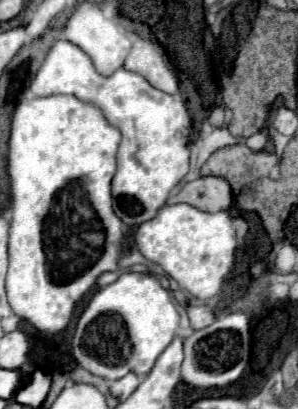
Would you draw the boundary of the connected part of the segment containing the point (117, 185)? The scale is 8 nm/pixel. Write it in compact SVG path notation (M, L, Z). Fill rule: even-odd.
M57 40L33 78L31 92L35 96L71 94L83 102L95 104L107 122L119 128L123 138L117 152L117 172L111 180L111 196L115 214L127 226L139 226L153 218L187 174L191 116L185 102L153 88L139 74L119 68L111 76L101 76L79 46L69 40Z

